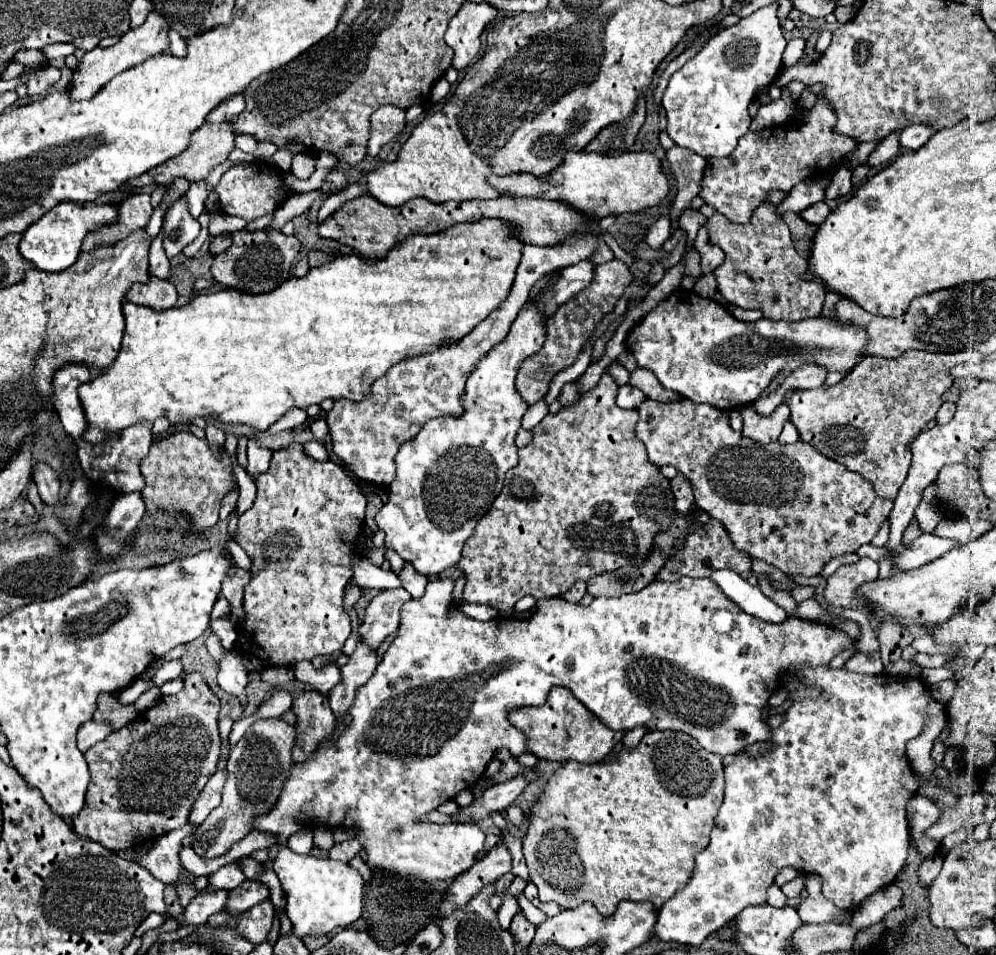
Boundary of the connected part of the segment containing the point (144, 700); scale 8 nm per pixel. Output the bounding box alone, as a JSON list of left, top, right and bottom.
[135,685,161,711]

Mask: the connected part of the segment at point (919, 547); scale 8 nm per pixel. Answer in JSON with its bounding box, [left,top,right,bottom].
[891,533,957,571]

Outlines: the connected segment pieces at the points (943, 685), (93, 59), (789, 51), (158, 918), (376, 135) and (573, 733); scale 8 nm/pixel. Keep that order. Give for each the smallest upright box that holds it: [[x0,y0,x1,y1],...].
[[931,680,956,704],[71,13,171,101],[783,37,805,67],[135,913,165,935],[367,105,405,157],[509,687,623,763]]

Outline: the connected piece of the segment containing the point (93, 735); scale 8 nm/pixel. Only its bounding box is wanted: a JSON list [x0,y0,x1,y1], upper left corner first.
[77,721,111,753]

